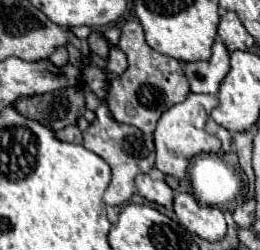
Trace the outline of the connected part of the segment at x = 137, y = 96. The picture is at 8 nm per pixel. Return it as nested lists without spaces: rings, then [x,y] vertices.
[[[136,20],[126,22],[122,26],[118,48],[128,58],[128,70],[118,80],[112,80],[112,88],[108,92],[108,108],[118,122],[132,124],[140,128],[144,134],[152,134],[162,112],[182,102],[190,94],[188,80],[182,74],[182,66],[178,60],[168,58],[166,54],[160,54],[146,44],[144,30]]]

